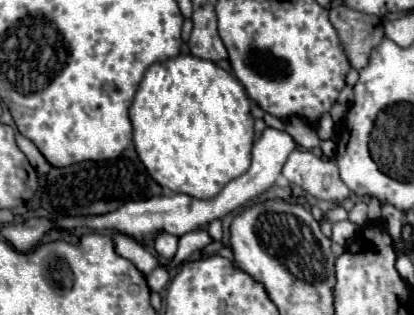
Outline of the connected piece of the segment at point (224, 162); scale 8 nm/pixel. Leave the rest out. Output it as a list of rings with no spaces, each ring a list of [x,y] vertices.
[[[181,54],[153,64],[143,76],[129,114],[135,150],[143,166],[159,186],[165,186],[171,192],[183,192],[201,200],[213,198],[229,180],[241,176],[251,164],[251,146],[255,140],[251,104],[241,82],[215,62]]]

